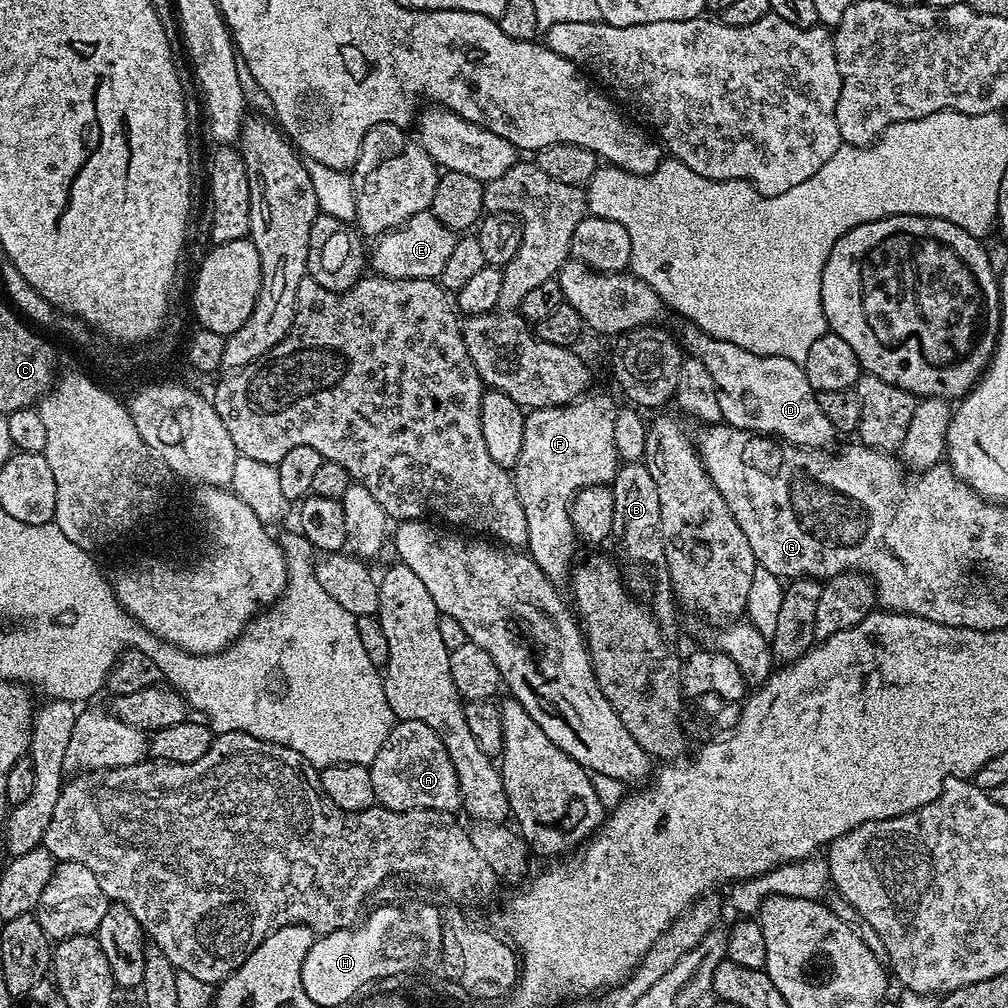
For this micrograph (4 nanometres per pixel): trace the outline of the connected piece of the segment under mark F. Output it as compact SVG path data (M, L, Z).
M593 391L572 404L560 408L534 408L524 417L522 434L522 454L514 469L514 479L522 511L526 514L527 555L542 569L552 583L560 586L569 579L574 567L572 555L576 552L578 537L571 524L572 500L582 489L596 485L611 485L617 468L622 464L618 450L614 446L614 418L618 411L615 404L604 392Z

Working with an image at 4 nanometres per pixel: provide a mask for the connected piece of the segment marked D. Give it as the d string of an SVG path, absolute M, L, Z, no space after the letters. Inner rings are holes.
M685 323L684 329L678 332L678 339L683 351L688 356L698 358L710 378L714 378L714 390L718 390L718 406L722 410L722 421L731 428L741 428L747 432L754 432L757 436L770 436L779 438L785 444L795 444L797 448L815 448L824 450L829 447L832 439L838 436L835 428L830 426L826 414L816 401L816 393L810 386L801 365L790 362L790 358L777 356L755 356L750 350L742 350L742 346L734 346L734 342L722 342L706 334L698 326Z

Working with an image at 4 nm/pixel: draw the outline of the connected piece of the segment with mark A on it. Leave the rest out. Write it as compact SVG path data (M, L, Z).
M401 720L393 723L390 734L378 750L378 758L368 765L370 782L374 782L376 804L395 812L410 810L461 811L458 774L454 774L454 762L442 746L442 738L426 722Z

